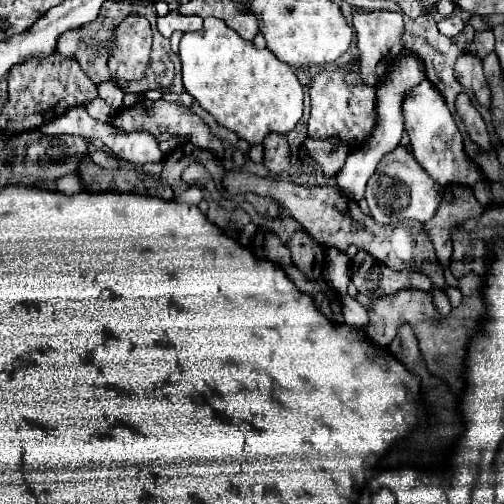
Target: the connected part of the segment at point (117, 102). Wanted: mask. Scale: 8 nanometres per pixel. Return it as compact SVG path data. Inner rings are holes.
M108 80L108 82L100 82L100 84L98 84L98 96L100 96L106 104L110 104L110 106L114 106L114 108L120 108L120 106L122 106L124 92L122 92L122 88L120 88L116 82Z

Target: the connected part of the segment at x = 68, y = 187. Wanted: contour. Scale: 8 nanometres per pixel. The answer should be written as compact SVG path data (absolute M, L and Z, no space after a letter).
M68 174L68 176L62 176L62 178L58 178L58 190L60 192L64 192L64 194L76 194L76 192L80 192L84 186L82 186L82 182L80 182L80 176L78 174Z

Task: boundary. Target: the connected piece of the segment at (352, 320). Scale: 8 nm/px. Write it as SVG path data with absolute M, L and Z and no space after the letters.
M346 296L342 300L342 312L344 312L344 322L352 326L366 326L368 324L368 310L354 298Z

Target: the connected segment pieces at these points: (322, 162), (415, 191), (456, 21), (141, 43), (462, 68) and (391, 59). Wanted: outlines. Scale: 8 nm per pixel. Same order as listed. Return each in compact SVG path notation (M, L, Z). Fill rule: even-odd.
M308 138L304 142L304 146L310 150L312 158L318 162L320 170L326 176L340 172L340 168L344 166L346 154L350 150L350 146L346 146L340 138L324 138L324 140L322 138L318 138L318 140Z
M398 146L380 160L376 172L368 180L366 200L370 214L378 224L400 224L404 220L428 222L436 214L438 202L442 202L442 190L444 188L438 186L438 182L434 182L422 166L418 166L412 152L406 146Z
M450 14L450 16L446 16L446 18L442 18L438 22L438 30L442 34L446 34L446 36L456 36L458 32L464 30L464 26L466 26L466 22L460 16L456 16L456 14Z
M130 14L114 28L110 38L108 67L115 80L140 80L150 64L152 30L150 24L136 24L136 22L148 22L148 20Z
M462 54L458 60L456 60L456 66L454 66L454 74L458 78L458 82L466 88L470 88L478 102L488 108L490 106L490 86L486 86L486 78L484 78L484 72L482 72L482 58L478 56L472 56L472 54Z
M356 10L352 16L352 24L356 28L356 38L358 38L358 50L360 50L360 76L368 86L376 86L380 78L386 74L386 70L400 58L402 52L402 32L404 32L404 22L402 14L388 12L388 10L376 10L376 12L360 12Z

